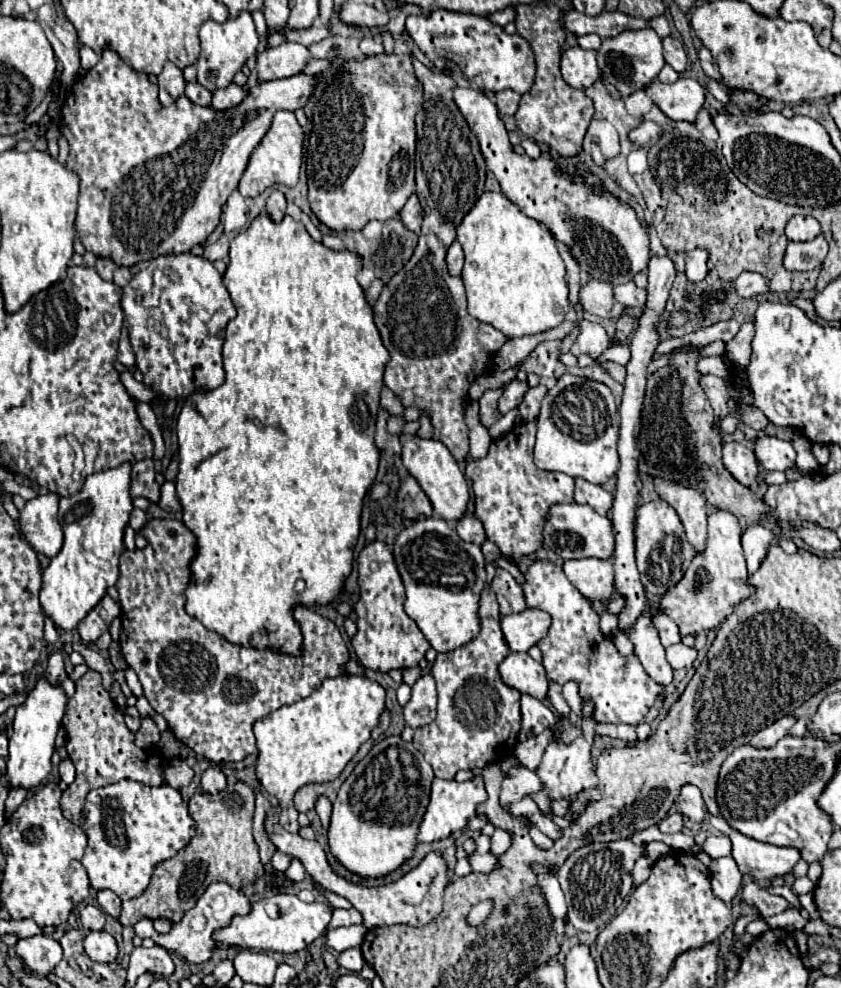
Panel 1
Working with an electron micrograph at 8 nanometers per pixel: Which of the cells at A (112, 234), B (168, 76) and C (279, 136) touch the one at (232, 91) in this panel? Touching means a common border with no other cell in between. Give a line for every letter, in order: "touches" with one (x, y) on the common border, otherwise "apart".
A: touches (228, 109)
B: apart
C: apart

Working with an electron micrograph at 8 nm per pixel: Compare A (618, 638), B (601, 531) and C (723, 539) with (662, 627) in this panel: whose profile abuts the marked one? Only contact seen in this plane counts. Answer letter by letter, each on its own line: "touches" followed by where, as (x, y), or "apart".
A: apart
B: apart
C: touches (673, 620)

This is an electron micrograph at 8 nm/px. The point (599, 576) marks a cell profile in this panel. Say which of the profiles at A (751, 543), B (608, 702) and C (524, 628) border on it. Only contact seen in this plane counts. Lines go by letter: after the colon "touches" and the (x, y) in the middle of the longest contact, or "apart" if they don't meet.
A: apart
B: touches (574, 585)
C: apart

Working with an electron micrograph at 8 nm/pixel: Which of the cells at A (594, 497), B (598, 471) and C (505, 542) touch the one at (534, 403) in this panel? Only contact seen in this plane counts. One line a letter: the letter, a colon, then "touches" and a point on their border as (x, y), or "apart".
A: apart
B: touches (540, 405)
C: touches (526, 421)

